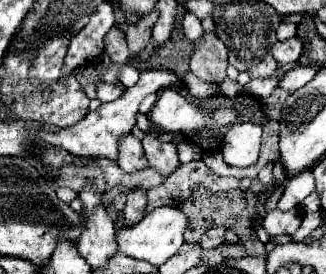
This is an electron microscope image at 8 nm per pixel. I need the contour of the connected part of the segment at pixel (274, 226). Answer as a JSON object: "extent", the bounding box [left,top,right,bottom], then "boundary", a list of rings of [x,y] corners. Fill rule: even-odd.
{"extent":[263,209,301,237],"boundary":[[[297,209],[291,211],[269,211],[267,217],[263,219],[265,231],[275,237],[275,235],[293,235],[301,225],[301,215]]]}

